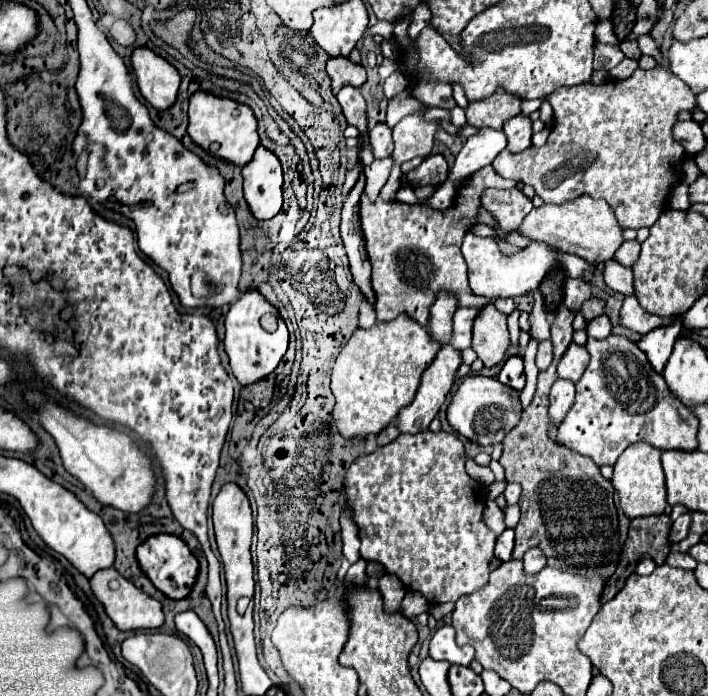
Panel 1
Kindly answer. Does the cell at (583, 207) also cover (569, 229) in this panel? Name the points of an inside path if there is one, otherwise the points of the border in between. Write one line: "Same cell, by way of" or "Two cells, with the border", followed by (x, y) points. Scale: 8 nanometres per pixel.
Same cell, by way of (577, 226)

